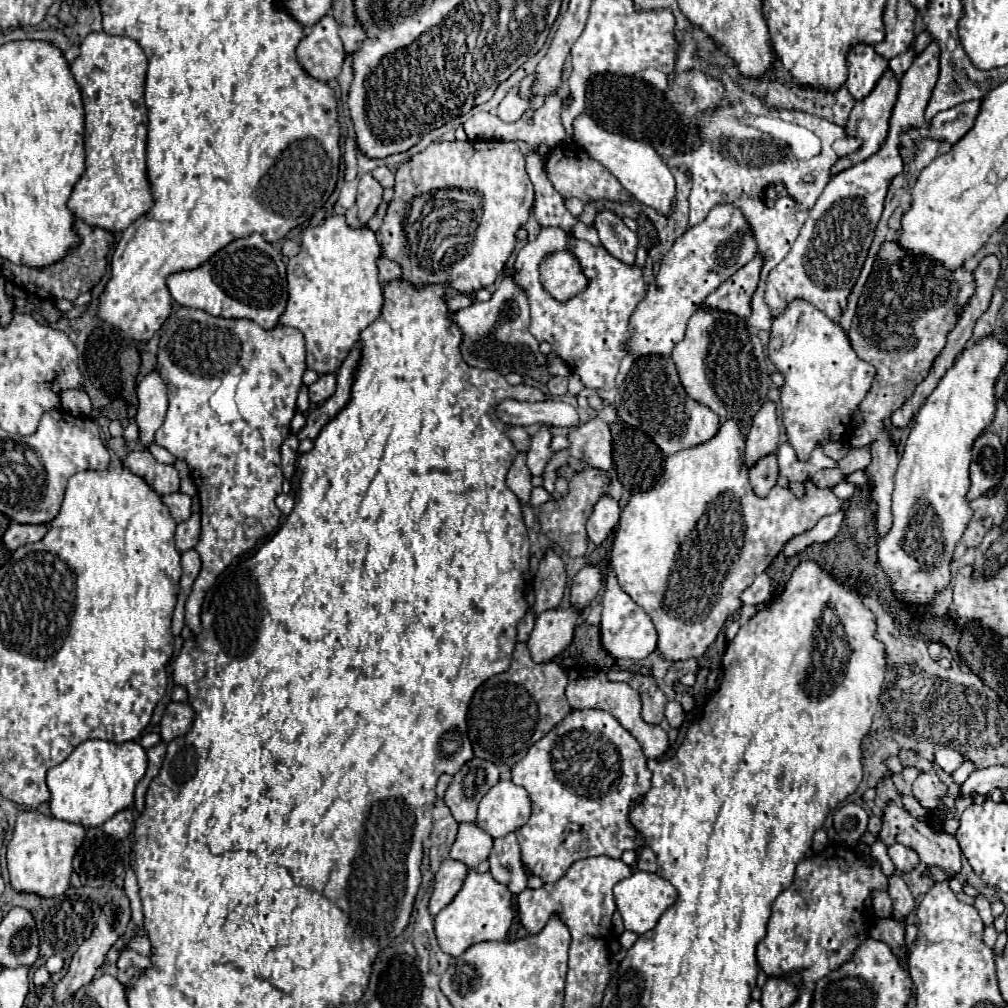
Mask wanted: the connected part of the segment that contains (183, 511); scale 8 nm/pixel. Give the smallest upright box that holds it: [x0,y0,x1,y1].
[163,492,191,522]

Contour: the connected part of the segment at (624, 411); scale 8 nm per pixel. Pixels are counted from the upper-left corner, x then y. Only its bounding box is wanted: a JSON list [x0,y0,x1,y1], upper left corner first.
[613,356,719,456]

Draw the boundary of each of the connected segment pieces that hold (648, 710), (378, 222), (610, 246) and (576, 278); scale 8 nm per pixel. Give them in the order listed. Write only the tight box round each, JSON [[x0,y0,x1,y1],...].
[[607,670,667,724],[367,203,389,243],[595,212,637,266],[541,250,587,300]]

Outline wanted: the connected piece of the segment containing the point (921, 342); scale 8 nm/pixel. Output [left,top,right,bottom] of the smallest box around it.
[849,240,975,536]

